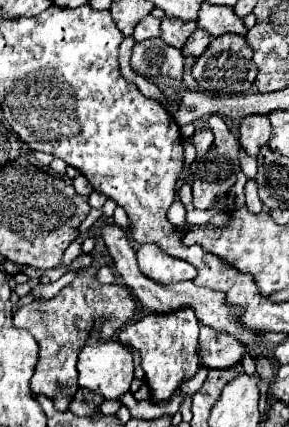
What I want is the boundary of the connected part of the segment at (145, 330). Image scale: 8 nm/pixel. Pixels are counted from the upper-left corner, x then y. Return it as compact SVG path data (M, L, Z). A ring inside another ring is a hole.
M183 308L183 310L171 312L171 314L147 314L139 322L135 322L133 326L123 326L117 340L123 346L137 350L141 354L141 368L145 370L145 382L149 386L153 402L169 400L175 394L175 390L181 388L181 384L185 380L191 380L201 366L201 358L197 354L199 352L199 322L197 322L195 312L191 308Z

